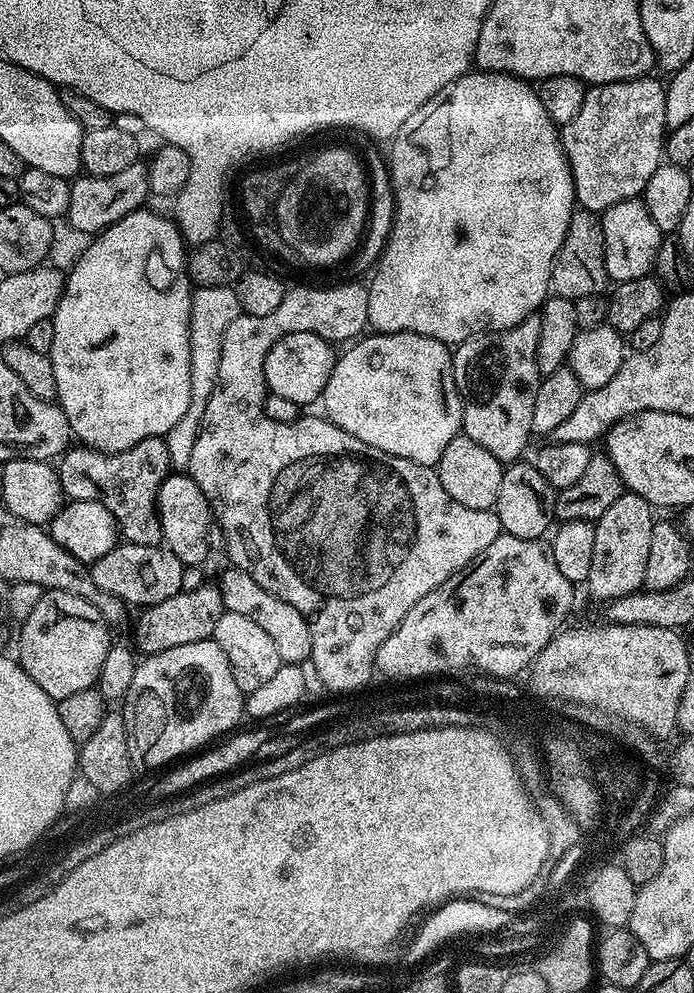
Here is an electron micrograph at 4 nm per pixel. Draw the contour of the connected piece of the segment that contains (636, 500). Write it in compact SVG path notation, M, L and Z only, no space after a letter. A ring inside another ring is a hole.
M625 490L618 502L595 521L594 559L590 562L590 574L586 589L596 600L611 602L644 588L646 561L650 554L650 534L654 523L654 509L638 494Z

